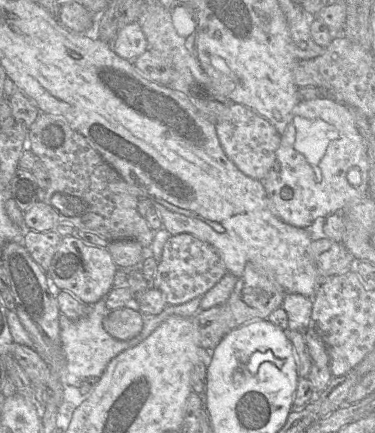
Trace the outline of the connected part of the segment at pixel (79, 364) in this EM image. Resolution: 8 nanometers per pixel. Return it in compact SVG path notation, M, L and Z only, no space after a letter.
M106 297L88 306L88 313L78 320L70 320L62 313L59 316L60 340L66 357L65 368L61 372L60 380L65 385L79 388L89 377L99 378L109 362L122 351L135 347L145 340L158 326L171 316L191 317L200 311L201 297L194 298L181 305L167 305L158 315L143 316L143 328L134 338L126 341L118 340L106 332L103 320L109 313L106 307Z

